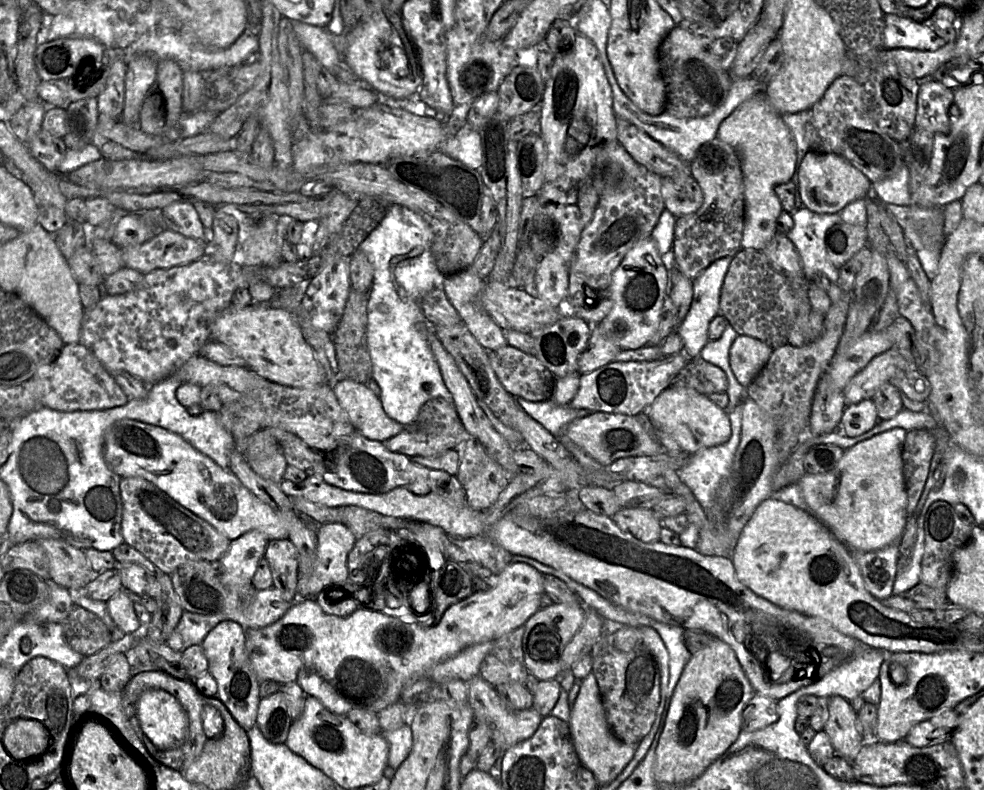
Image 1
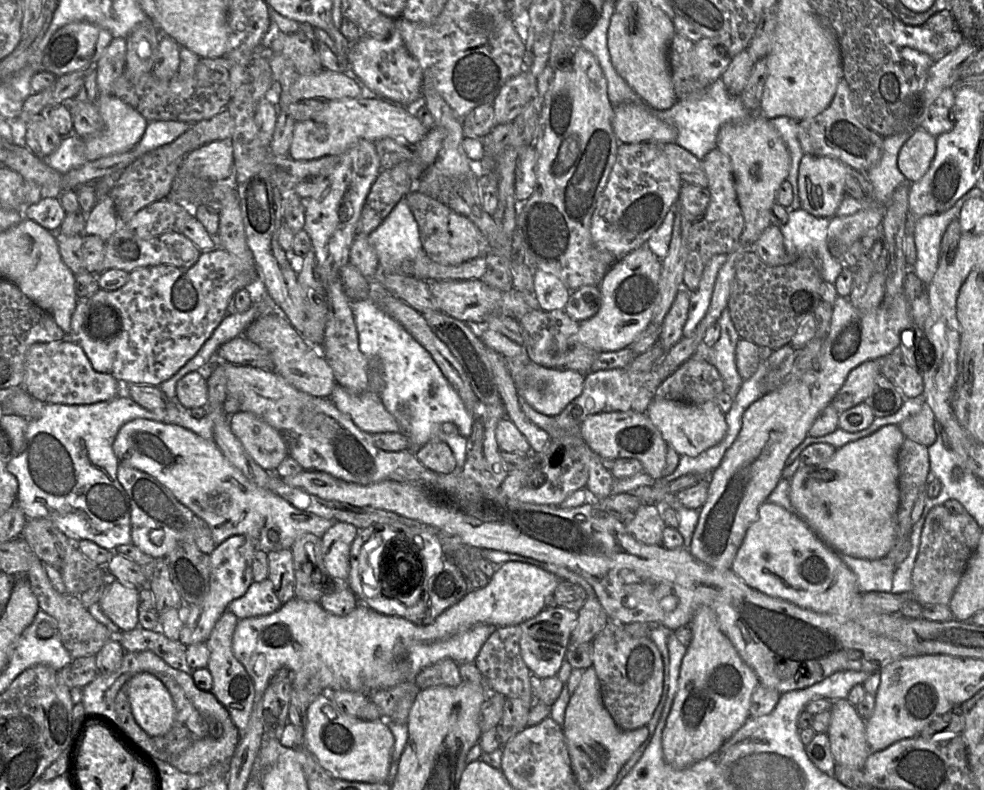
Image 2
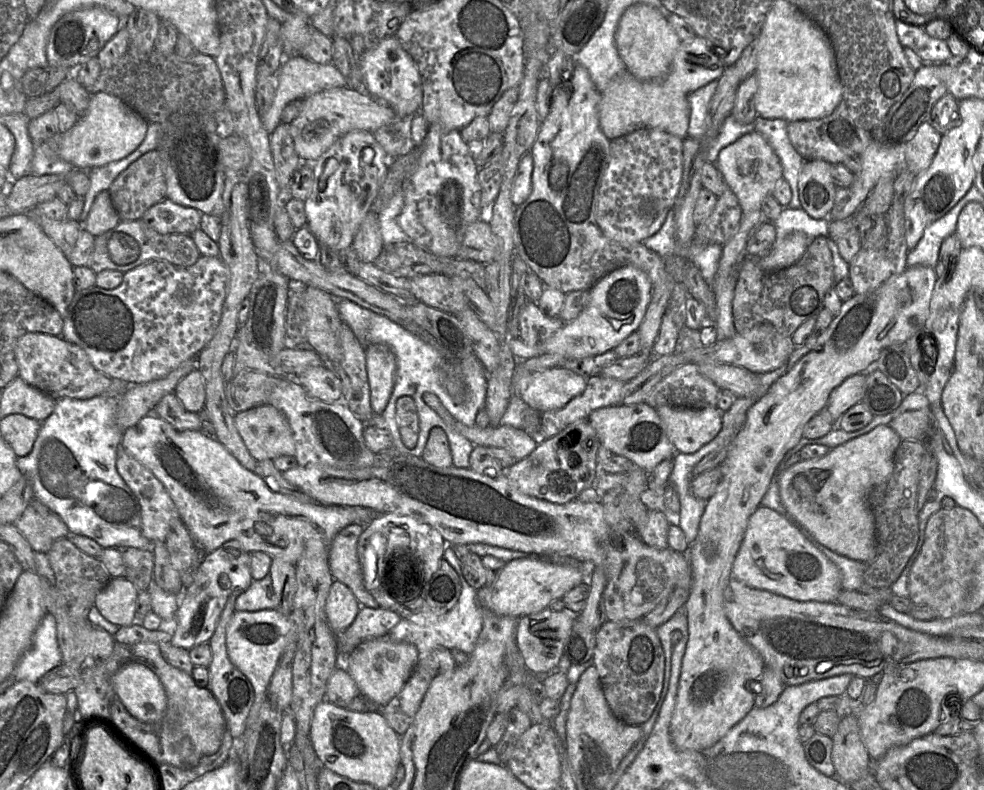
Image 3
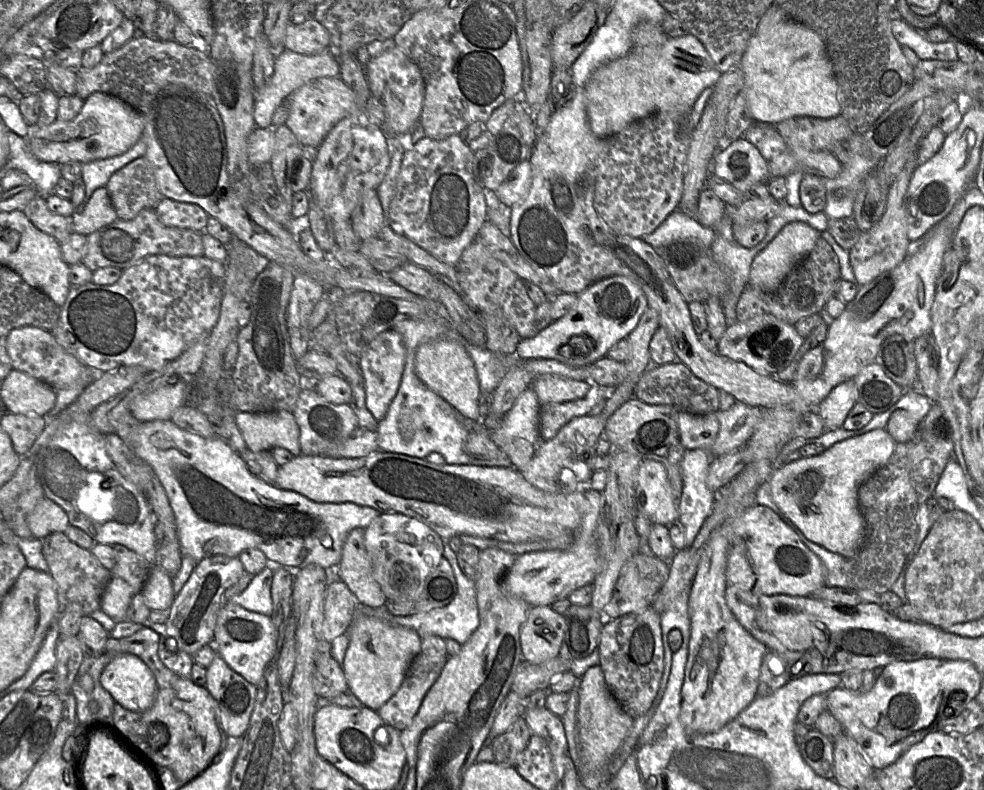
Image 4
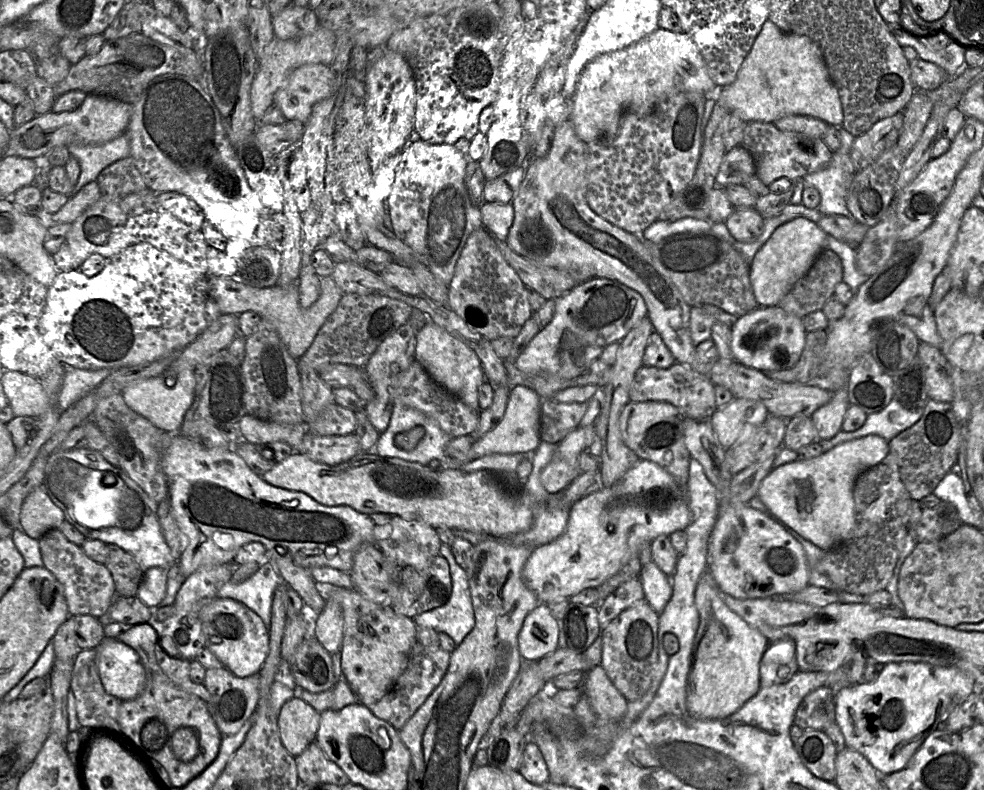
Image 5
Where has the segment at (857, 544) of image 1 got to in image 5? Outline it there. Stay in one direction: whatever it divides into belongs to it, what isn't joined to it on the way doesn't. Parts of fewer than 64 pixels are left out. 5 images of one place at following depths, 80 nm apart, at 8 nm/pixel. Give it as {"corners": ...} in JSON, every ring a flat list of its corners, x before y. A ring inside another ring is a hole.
{"corners":[[867,435,837,445,810,460,796,460,771,470,757,496,780,520,823,551,830,551,854,537,856,513,853,487,856,478,889,454,889,442]]}

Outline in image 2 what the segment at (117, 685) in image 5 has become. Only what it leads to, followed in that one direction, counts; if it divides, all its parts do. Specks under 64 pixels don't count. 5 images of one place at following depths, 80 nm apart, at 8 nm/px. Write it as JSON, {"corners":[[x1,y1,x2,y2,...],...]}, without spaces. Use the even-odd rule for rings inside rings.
{"corners":[[148,672,134,675,126,683,126,693,135,721,148,735,164,736,172,729,176,708,157,677]]}

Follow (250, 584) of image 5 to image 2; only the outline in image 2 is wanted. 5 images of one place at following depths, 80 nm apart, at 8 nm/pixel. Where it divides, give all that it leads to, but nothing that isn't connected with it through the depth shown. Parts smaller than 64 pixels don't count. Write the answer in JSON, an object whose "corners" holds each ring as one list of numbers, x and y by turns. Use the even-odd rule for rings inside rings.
{"corners":[[270,577,251,584,247,592,233,600,227,607,239,619,271,614,280,609,282,603,278,599]]}

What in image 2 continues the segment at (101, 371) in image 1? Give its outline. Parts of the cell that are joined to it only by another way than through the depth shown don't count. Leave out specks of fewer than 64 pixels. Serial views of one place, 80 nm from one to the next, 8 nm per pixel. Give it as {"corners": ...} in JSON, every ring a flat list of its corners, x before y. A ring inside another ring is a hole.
{"corners":[[67,338,30,346,24,359,23,388,44,404,88,405,109,401,124,393,122,383,96,371,84,350]]}

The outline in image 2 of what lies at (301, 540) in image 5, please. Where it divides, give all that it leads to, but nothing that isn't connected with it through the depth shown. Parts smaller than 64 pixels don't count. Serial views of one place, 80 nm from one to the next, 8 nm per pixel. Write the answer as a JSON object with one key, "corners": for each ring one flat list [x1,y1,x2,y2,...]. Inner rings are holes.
{"corners":[[138,418,124,424,114,442,113,451,119,462,145,472,167,487,176,499,203,519,211,529,212,537,219,546,234,535,248,537,257,550,270,551,292,549,296,539,305,533,319,538,337,521,325,519,313,513,300,510,269,488,262,488,250,481,223,455,214,440,207,440,193,431,173,424,165,424]]}

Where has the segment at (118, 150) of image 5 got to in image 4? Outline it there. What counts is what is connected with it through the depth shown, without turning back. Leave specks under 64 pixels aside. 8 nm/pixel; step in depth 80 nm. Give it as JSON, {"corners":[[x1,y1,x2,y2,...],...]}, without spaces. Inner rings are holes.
{"corners":[[140,139,133,147,125,153,101,160,95,160,81,165,82,179,85,185,85,197,76,208,76,213,83,213,93,192,99,188,105,188,110,177,119,169,132,161,144,157,146,154,146,143]]}

